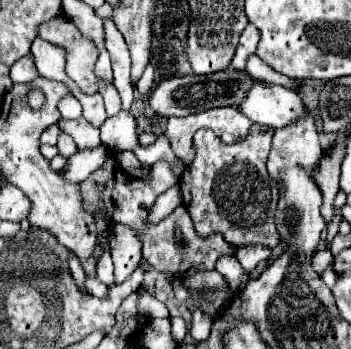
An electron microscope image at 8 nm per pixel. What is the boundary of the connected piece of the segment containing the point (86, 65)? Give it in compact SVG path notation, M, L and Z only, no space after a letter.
M56 16L38 28L40 38L50 40L52 44L58 44L66 50L68 62L65 72L76 82L77 86L88 95L98 92L98 82L94 76L94 64L98 60L98 48L96 44L86 38L74 22L70 22L64 16Z

